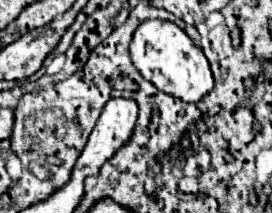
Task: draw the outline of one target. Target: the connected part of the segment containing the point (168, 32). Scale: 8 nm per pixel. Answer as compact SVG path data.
M147 20L143 22L131 40L131 62L139 74L155 84L161 92L181 98L183 102L199 102L213 90L213 74L203 52L191 42L191 38L173 22Z

